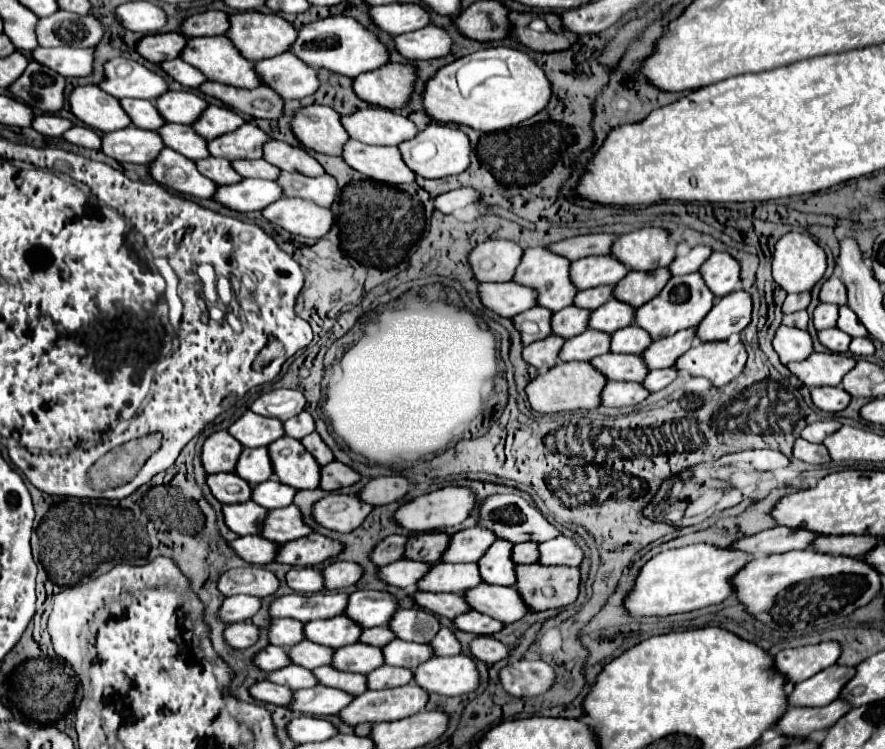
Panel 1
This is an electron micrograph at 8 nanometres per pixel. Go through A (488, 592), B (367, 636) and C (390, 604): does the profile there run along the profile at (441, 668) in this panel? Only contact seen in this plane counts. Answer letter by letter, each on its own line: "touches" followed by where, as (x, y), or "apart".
A: apart
B: apart
C: apart

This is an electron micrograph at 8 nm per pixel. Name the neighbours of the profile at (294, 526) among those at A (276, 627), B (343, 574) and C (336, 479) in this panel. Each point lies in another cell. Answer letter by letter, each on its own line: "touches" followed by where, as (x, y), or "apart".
A: apart
B: apart
C: apart

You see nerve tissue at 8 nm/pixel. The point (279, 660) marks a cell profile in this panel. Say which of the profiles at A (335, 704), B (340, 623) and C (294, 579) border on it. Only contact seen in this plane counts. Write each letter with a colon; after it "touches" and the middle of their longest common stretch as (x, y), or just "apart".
A: apart
B: apart
C: apart

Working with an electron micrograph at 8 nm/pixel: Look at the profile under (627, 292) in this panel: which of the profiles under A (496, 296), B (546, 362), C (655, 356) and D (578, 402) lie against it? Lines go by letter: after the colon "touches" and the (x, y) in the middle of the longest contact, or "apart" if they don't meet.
A: apart
B: apart
C: apart
D: apart

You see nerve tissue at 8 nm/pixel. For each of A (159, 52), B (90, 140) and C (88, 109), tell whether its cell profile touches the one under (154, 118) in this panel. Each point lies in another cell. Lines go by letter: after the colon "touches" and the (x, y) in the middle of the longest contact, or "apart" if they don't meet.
A: apart
B: apart
C: touches (125, 112)

